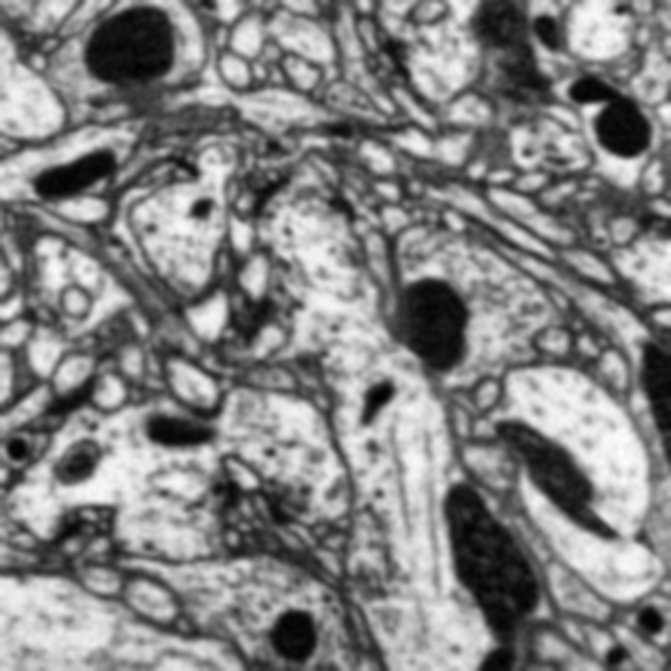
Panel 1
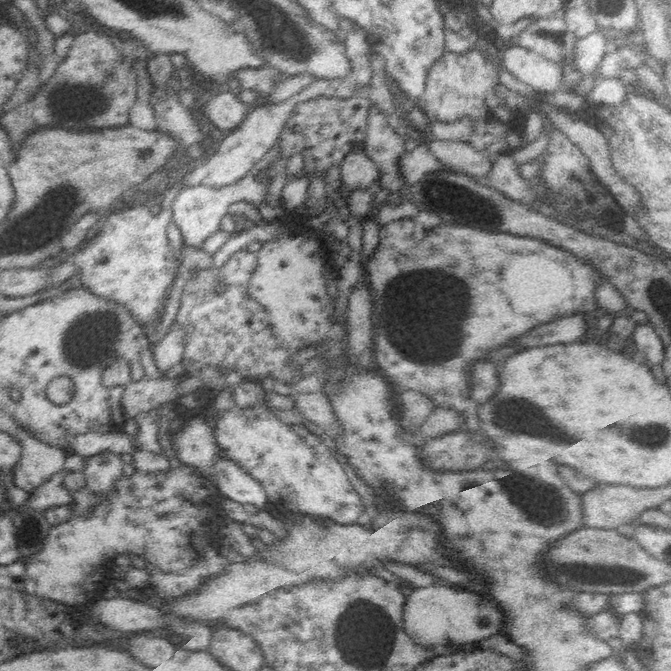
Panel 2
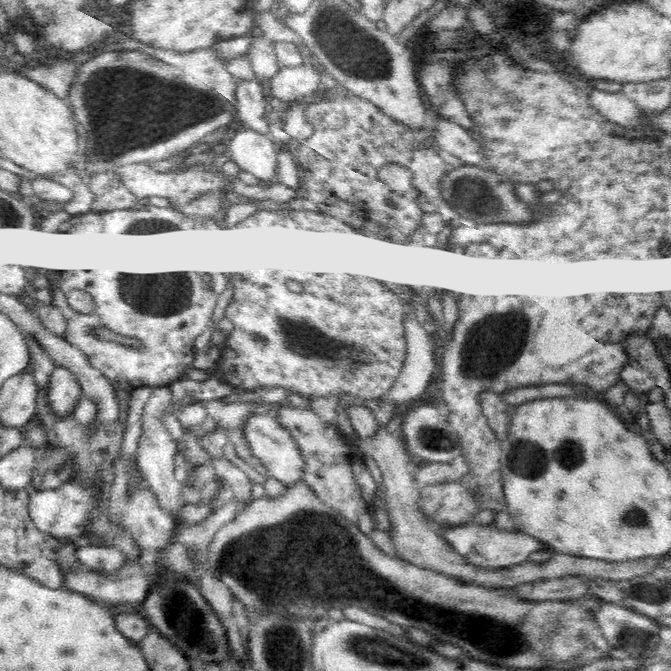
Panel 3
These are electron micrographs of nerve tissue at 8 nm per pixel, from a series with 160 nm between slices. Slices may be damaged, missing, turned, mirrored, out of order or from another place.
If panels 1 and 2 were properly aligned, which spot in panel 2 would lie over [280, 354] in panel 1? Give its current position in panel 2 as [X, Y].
[236, 373]

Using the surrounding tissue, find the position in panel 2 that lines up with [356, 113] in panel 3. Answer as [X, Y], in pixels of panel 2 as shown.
[323, 119]

